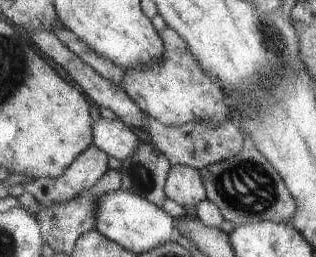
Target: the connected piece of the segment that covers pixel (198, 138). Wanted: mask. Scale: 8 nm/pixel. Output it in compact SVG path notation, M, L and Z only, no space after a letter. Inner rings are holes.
M146 116L146 125L148 128L142 135L168 158L171 166L184 165L199 172L204 167L210 167L236 156L243 148L245 140L239 127L233 124L231 118L219 127L196 121L190 121L185 125L171 126L163 125L160 121Z

